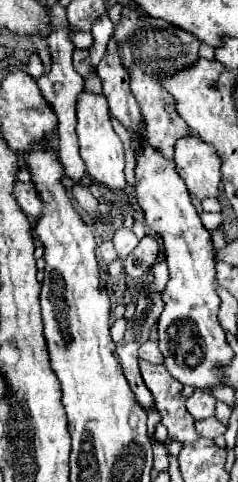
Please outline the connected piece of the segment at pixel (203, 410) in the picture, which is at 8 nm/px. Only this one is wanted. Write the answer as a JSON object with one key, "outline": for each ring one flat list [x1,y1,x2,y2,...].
{"outline":[[194,391,188,399,186,399,186,409,194,419,206,419,214,415,214,405,216,399,210,391]]}

